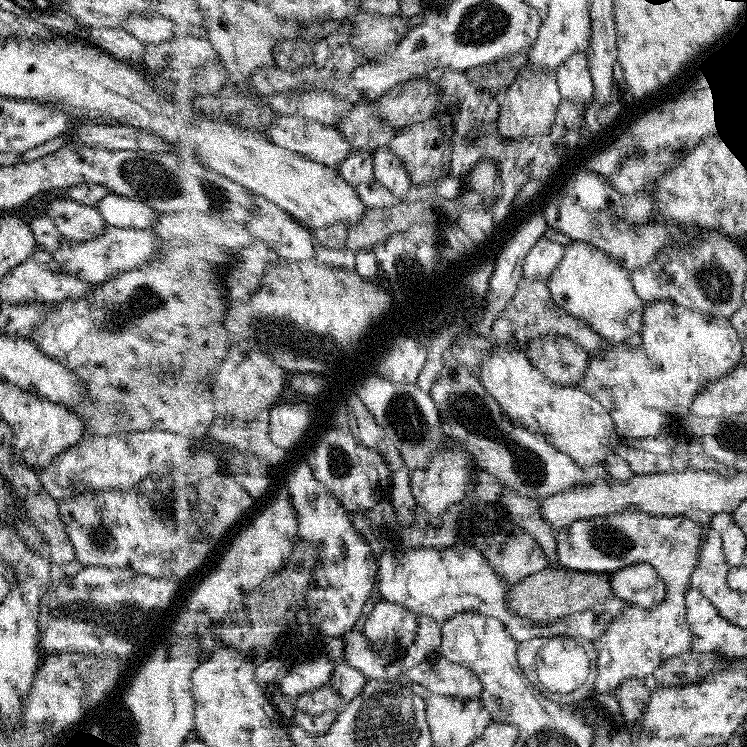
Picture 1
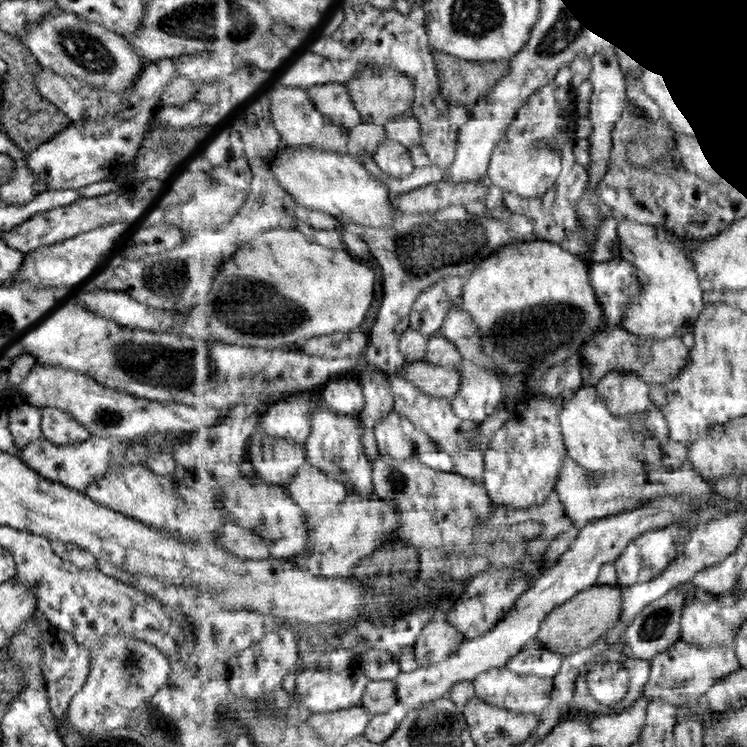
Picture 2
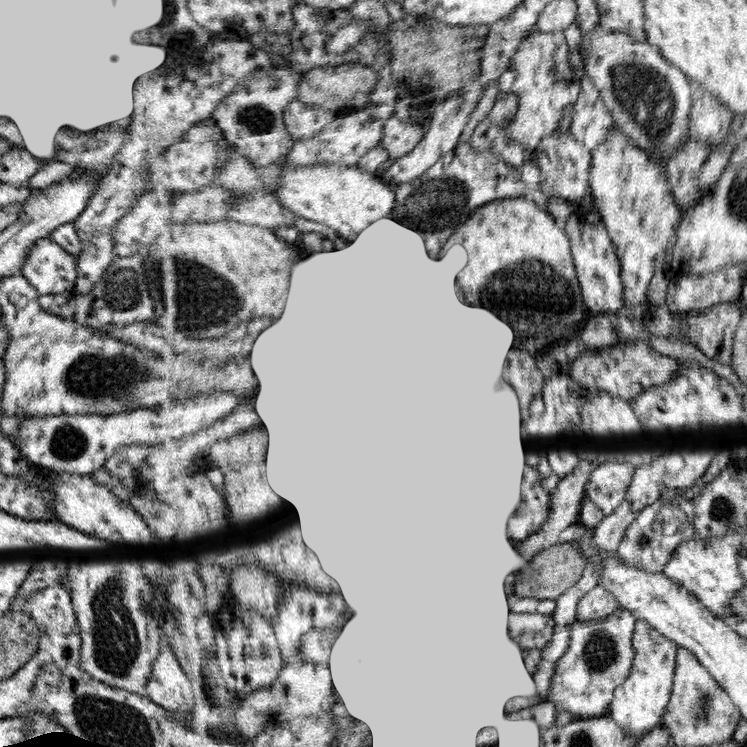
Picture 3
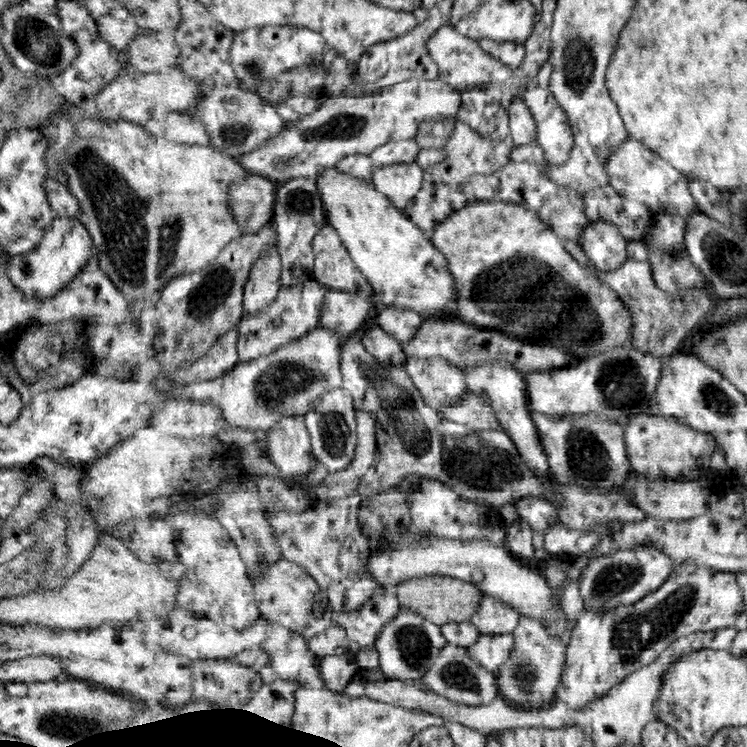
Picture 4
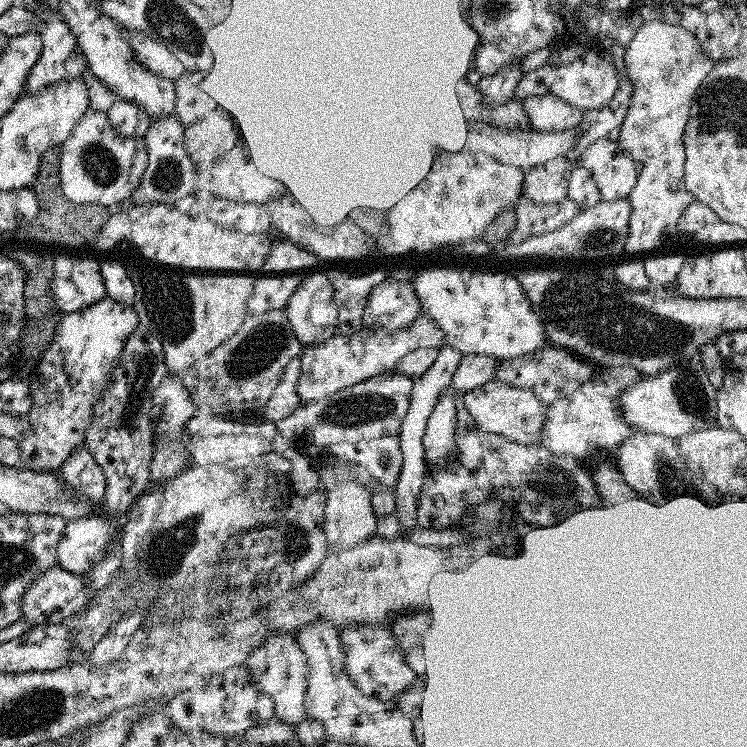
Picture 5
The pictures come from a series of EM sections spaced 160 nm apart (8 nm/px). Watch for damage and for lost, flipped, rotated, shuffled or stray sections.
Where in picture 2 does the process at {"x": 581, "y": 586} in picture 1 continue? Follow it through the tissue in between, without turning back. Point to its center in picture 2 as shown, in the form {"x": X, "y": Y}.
{"x": 573, "y": 627}

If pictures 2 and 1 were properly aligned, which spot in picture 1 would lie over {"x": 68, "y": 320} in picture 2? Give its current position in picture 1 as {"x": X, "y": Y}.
{"x": 37, "y": 301}

